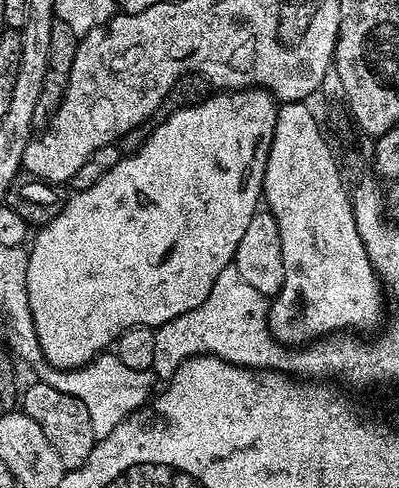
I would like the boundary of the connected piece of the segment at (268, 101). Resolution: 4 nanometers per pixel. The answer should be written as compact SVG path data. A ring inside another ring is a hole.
M252 88L215 93L219 94L213 95L212 98L204 97L182 108L172 109L170 111L172 114L156 130L154 128L150 131L147 142L139 151L120 157L119 163L109 172L105 172L105 176L101 176L101 180L97 180L93 188L72 193L70 195L72 198L62 203L57 217L40 229L43 231L36 236L35 243L33 238L27 254L28 302L43 361L48 365L61 370L77 369L88 362L94 362L125 331L132 330L134 326L158 328L166 322L173 321L177 316L197 308L203 303L205 296L209 296L217 276L221 276L225 267L234 263L237 244L241 236L245 236L249 220L253 220L253 216L261 206L265 164L269 160L269 148L273 144L279 106L268 90Z

